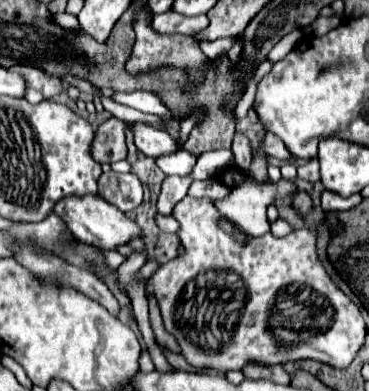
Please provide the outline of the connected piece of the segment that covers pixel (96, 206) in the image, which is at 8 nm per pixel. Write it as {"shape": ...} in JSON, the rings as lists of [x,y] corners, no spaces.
{"shape":[[[84,195],[84,197],[64,197],[62,201],[58,201],[58,205],[54,207],[54,213],[60,215],[68,229],[84,243],[94,245],[98,249],[108,249],[114,251],[120,245],[128,245],[132,239],[142,239],[142,229],[128,219],[122,211],[118,211],[114,205],[110,205],[108,201],[104,201],[98,195]]]}

